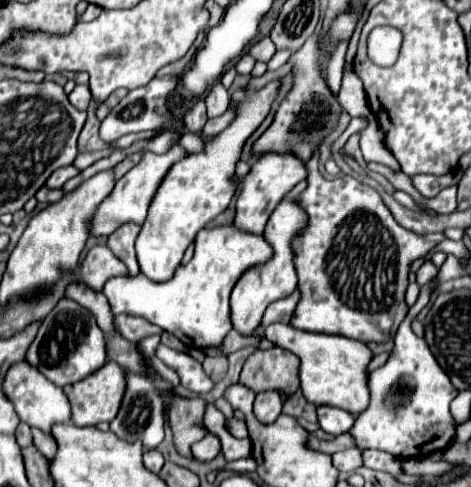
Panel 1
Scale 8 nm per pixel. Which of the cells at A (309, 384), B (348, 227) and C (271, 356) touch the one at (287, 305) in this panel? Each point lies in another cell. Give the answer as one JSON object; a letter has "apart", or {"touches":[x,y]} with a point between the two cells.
{"A":{"touches":[278,322]},"B":{"touches":[296,305]},"C":"apart"}

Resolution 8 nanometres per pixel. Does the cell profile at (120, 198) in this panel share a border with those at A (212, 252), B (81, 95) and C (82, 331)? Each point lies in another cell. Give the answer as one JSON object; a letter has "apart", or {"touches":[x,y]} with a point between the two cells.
{"A":"apart","B":"apart","C":"apart"}

